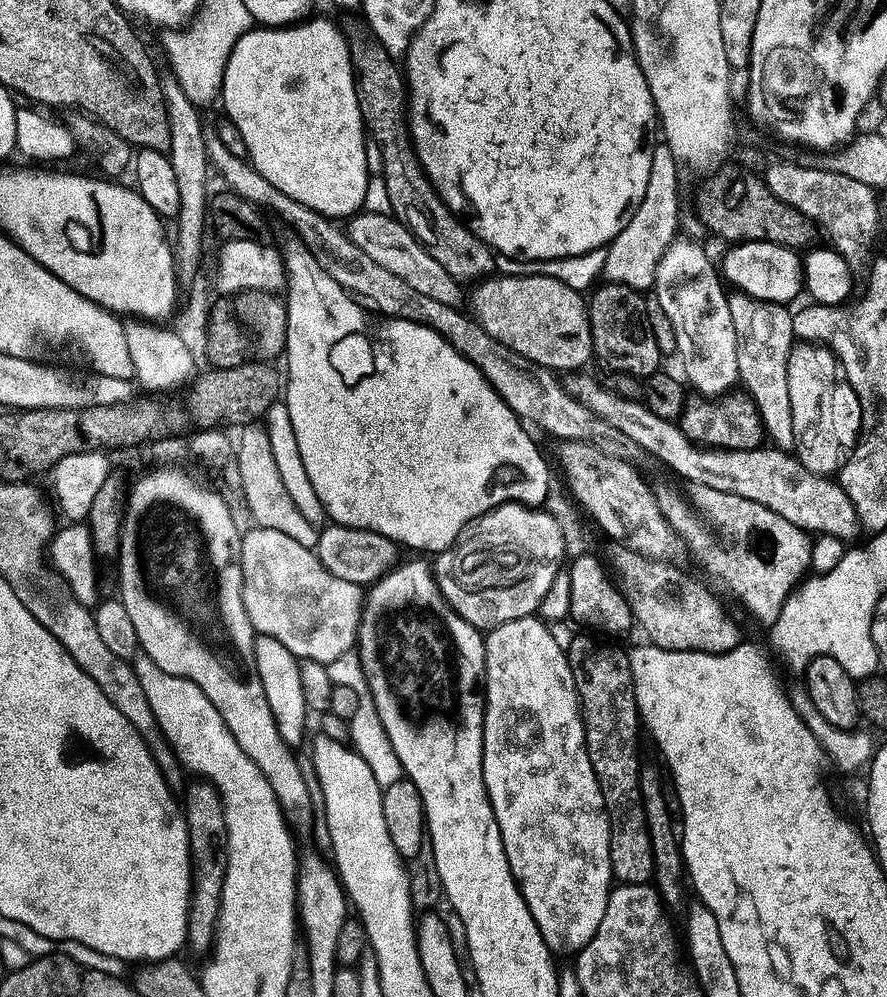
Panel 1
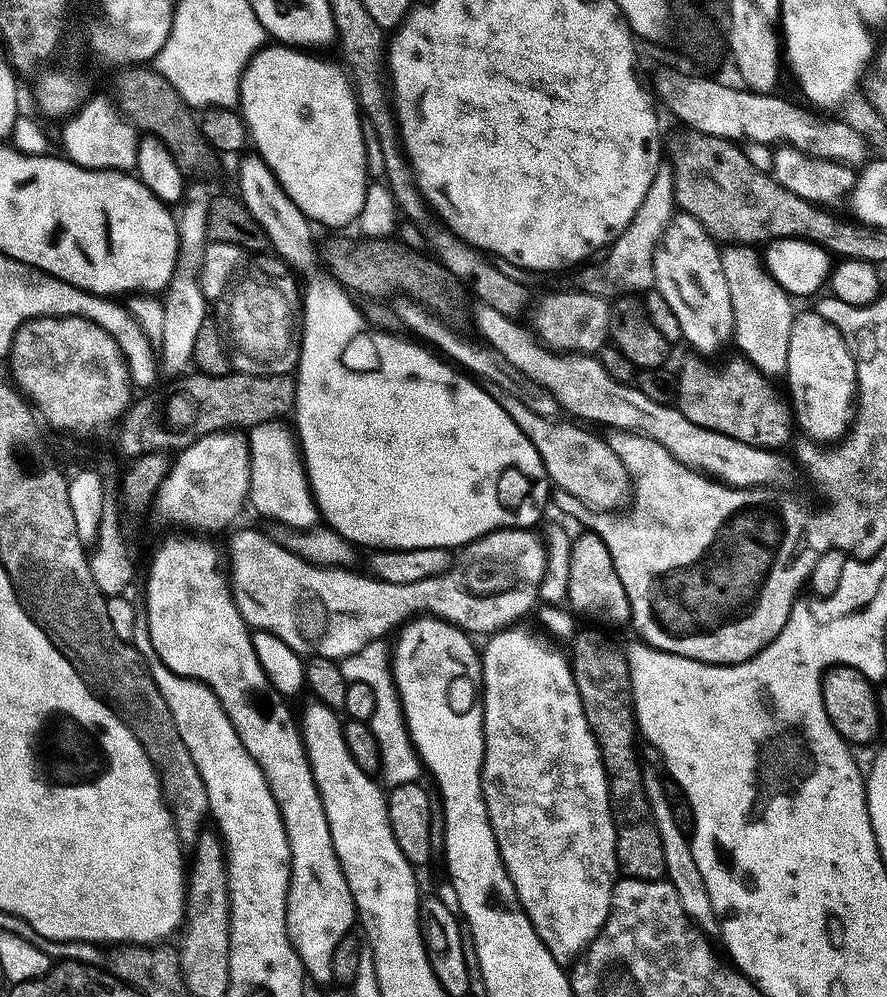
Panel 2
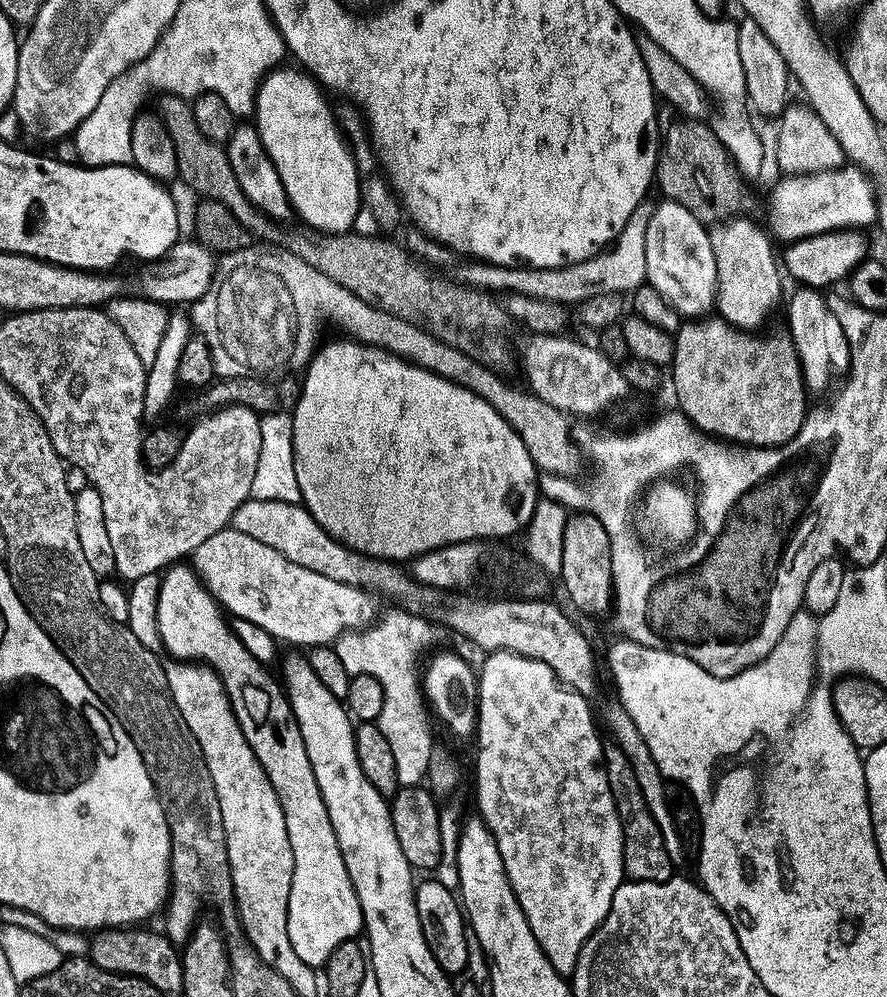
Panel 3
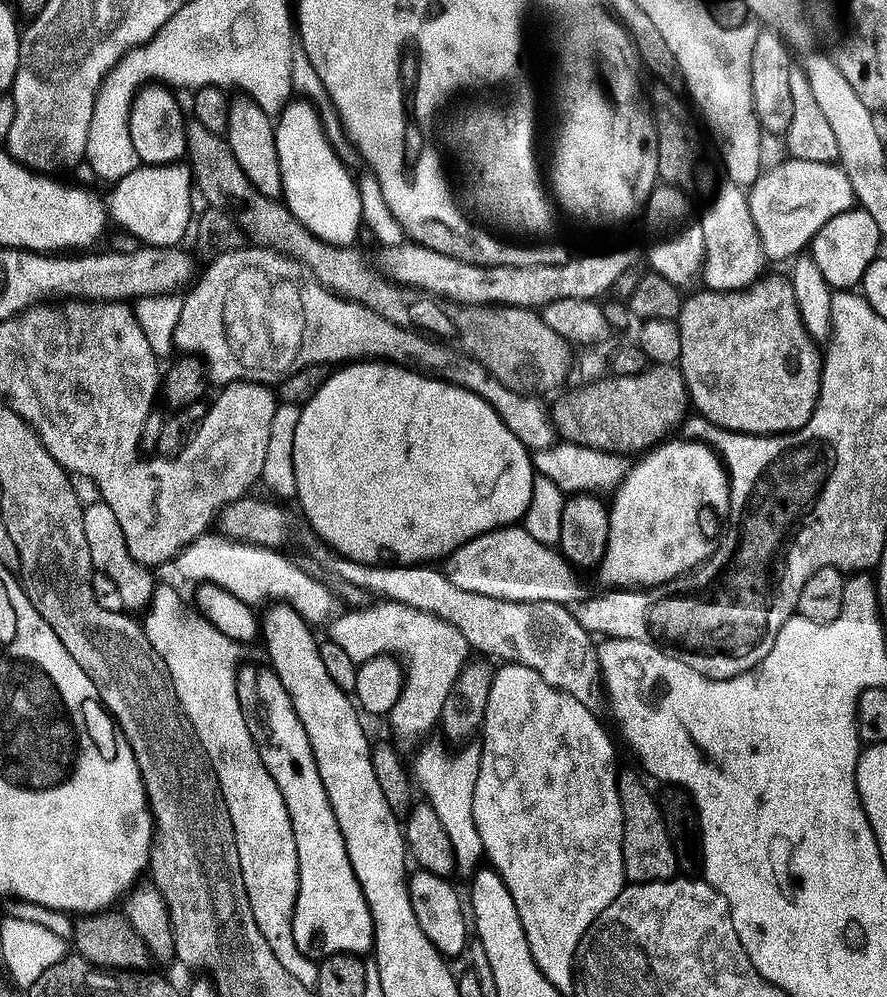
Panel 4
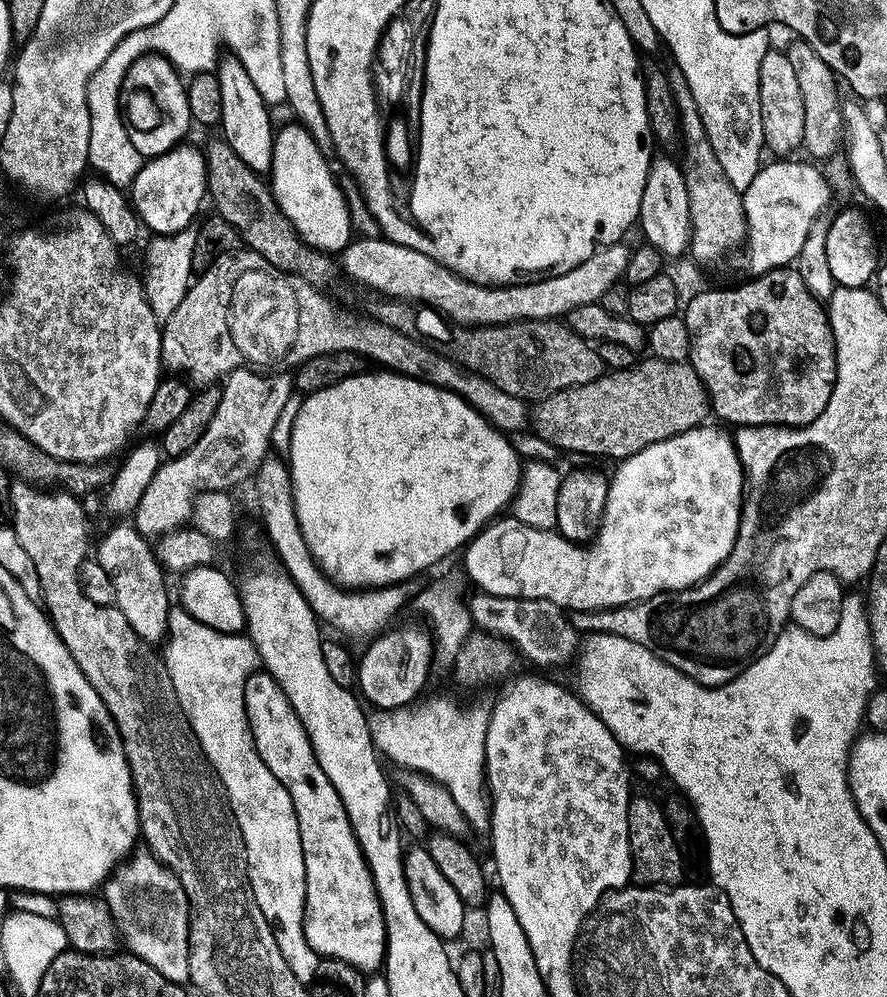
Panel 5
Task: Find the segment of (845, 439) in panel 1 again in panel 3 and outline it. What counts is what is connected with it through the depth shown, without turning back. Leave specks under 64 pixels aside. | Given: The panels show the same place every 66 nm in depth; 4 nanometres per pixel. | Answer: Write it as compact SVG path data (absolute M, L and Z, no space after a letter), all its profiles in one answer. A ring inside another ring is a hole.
M807 286L799 289L788 304L787 331L791 333L794 346L797 348L801 370L804 374L805 386L809 393L824 392L836 376L847 377L852 366L852 351L846 338L846 330L842 330L842 322L834 318L834 310L830 300L823 291Z

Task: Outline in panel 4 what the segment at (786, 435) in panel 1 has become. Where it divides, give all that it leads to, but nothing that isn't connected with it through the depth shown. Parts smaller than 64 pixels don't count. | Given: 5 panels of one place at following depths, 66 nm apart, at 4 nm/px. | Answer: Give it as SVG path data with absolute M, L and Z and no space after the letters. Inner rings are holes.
M724 182L724 185L716 192L712 205L705 210L704 216L699 217L702 226L702 238L706 238L706 258L704 259L704 271L702 280L705 280L707 287L713 292L743 292L765 275L764 264L766 257L762 238L758 234L758 226L754 226L754 214L750 210L748 192L737 184Z

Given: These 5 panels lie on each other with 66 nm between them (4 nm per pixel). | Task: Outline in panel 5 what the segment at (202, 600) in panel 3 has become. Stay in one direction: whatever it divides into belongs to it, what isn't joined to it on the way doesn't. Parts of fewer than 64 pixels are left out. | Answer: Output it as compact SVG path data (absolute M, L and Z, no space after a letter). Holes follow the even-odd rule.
M263 670L257 671L246 684L246 710L258 754L262 762L266 762L270 774L274 774L274 778L286 786L286 794L290 794L290 802L294 802L294 814L298 814L298 830L302 830L302 854L306 858L306 942L322 958L341 960L365 974L379 973L386 964L388 935L376 883L364 851L350 826L342 798L338 798L338 790L334 790L330 778L326 778L326 770L322 770L314 754L306 726L302 726L294 706L290 706L290 698L286 698L275 678Z

